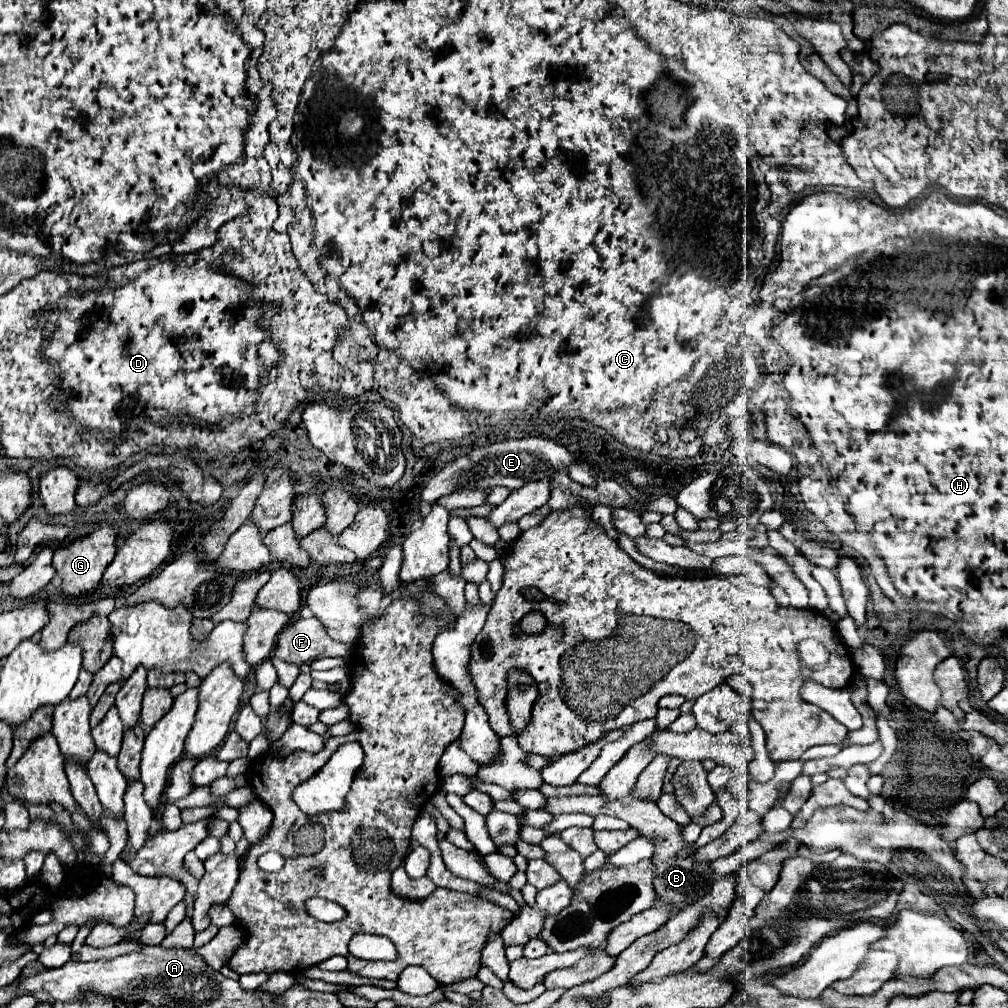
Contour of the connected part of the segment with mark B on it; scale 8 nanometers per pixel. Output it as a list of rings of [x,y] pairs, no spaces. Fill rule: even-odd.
[[[564,796],[564,798],[548,798],[546,810],[554,816],[558,814],[572,814],[572,812],[584,812],[590,816],[598,816],[598,814],[606,814],[606,816],[614,816],[614,818],[622,818],[630,824],[630,828],[636,828],[640,836],[648,838],[654,842],[656,850],[652,856],[652,864],[654,864],[654,892],[656,898],[660,902],[664,902],[666,906],[672,906],[676,910],[682,910],[694,902],[698,902],[702,896],[706,896],[714,884],[714,876],[712,876],[712,868],[708,862],[696,862],[694,860],[694,842],[686,842],[682,838],[682,826],[676,824],[674,820],[670,820],[668,816],[664,816],[660,812],[660,808],[654,802],[648,800],[640,800],[634,796],[626,796],[622,800],[606,800],[604,796]],[[678,852],[688,852],[686,858],[678,858]]]

